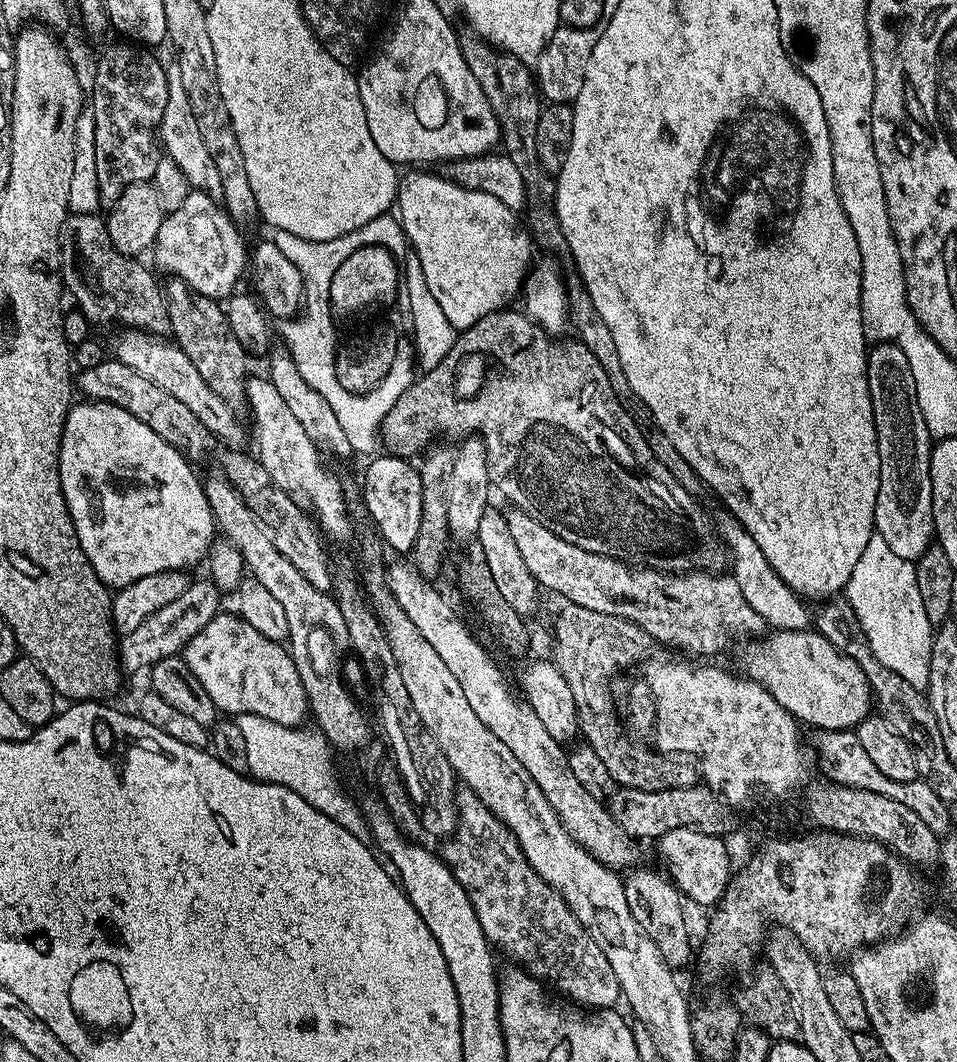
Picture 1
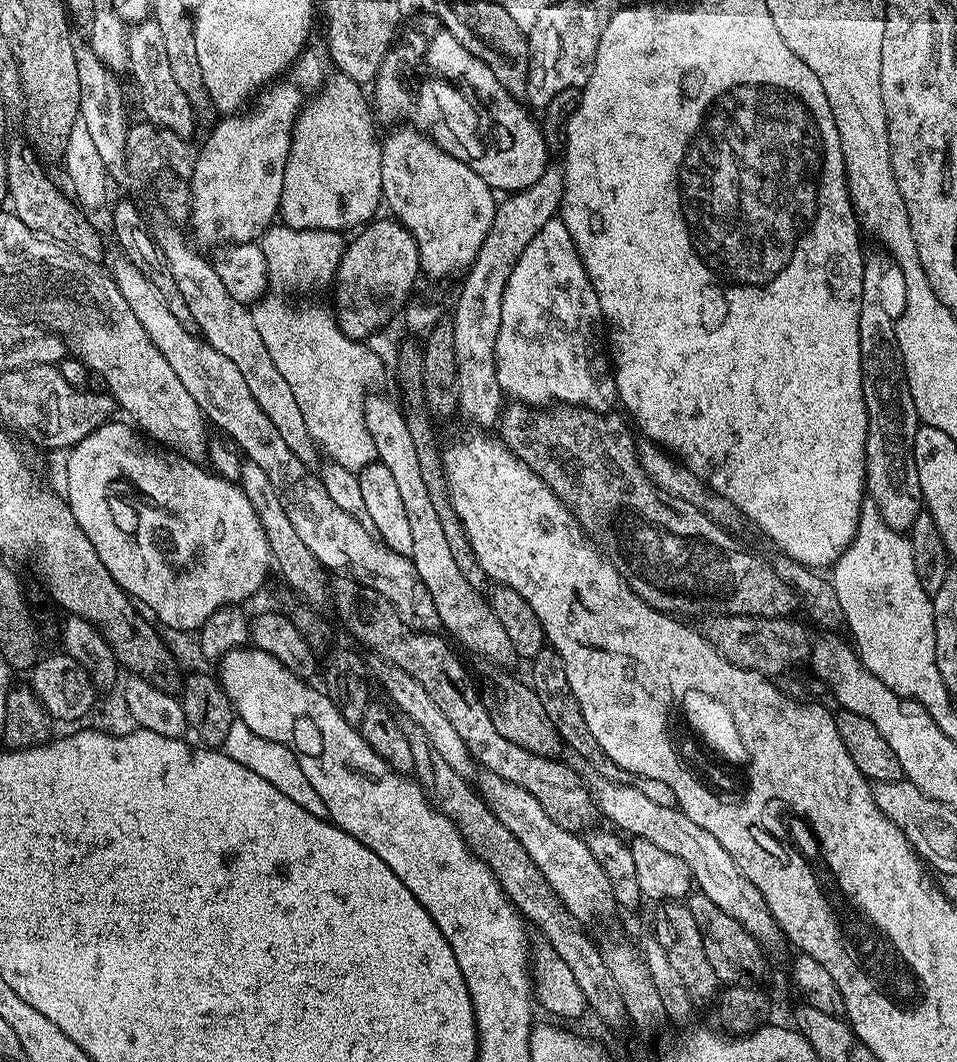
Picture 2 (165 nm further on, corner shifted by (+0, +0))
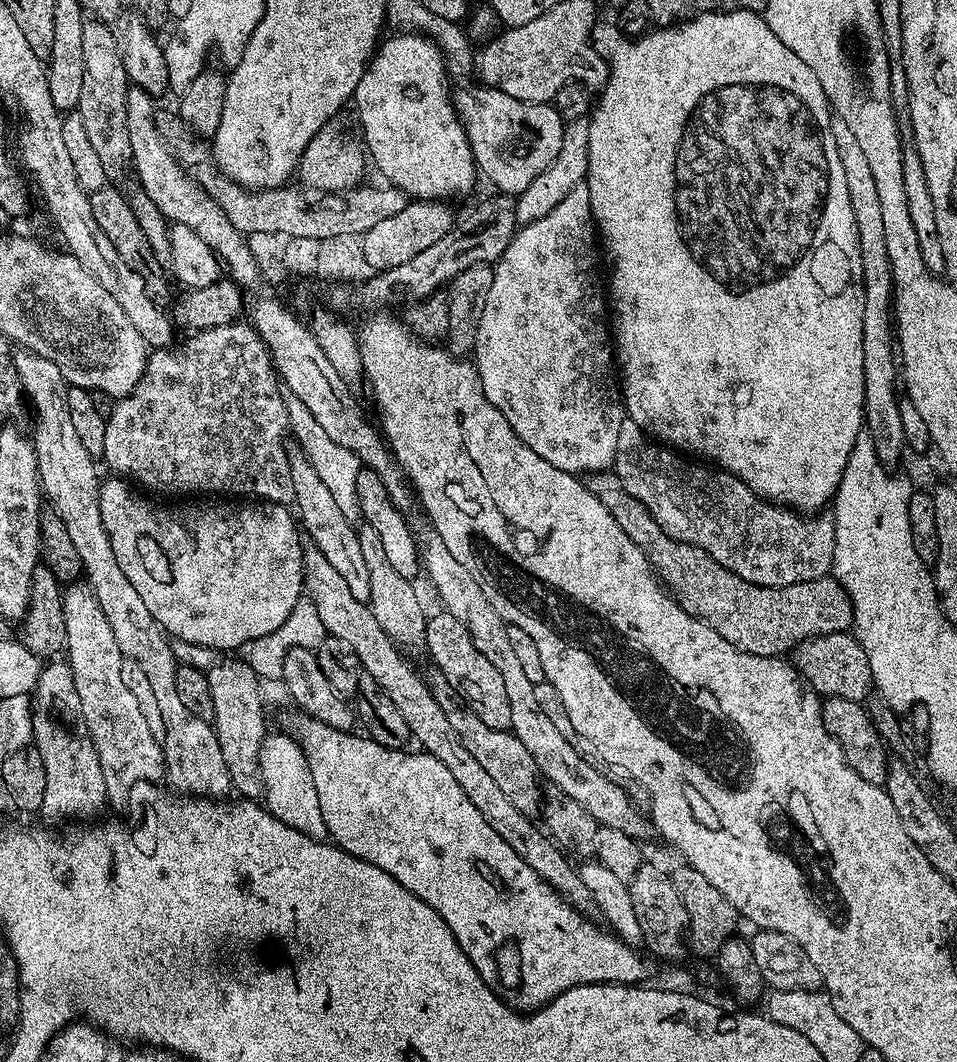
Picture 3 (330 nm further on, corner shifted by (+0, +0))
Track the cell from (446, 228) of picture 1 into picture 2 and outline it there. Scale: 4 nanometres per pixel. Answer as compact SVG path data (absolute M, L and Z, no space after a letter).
M407 131L383 137L380 150L383 203L412 234L425 277L444 280L455 272L467 273L494 222L497 197L468 164L458 162L458 158L444 152L421 133Z

